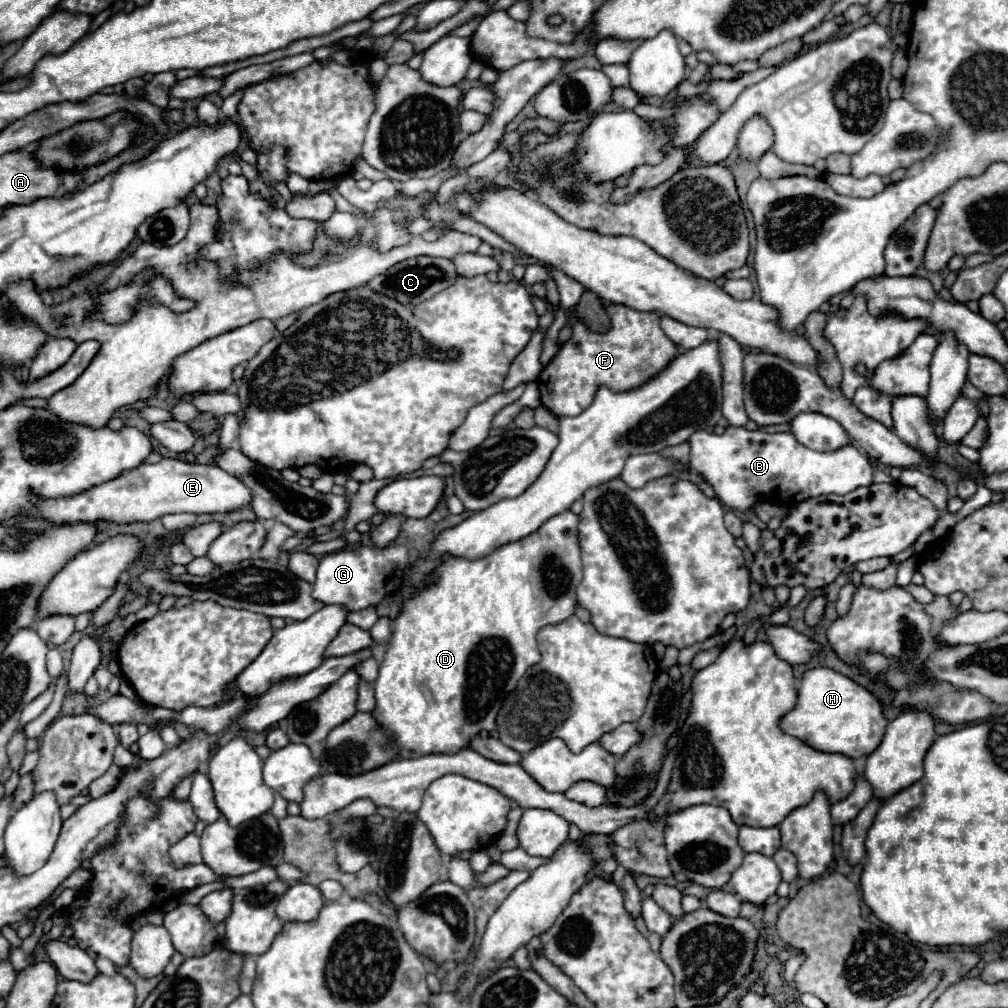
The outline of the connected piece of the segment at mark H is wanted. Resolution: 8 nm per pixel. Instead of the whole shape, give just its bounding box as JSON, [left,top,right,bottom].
[781,668,887,758]

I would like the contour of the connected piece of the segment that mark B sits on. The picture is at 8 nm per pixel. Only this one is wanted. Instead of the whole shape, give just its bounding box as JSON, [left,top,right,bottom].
[689,426,873,512]

